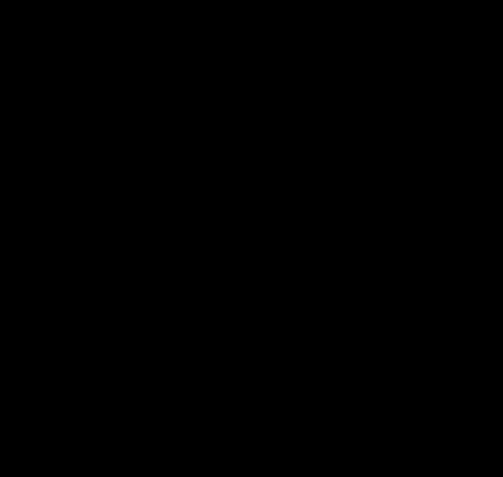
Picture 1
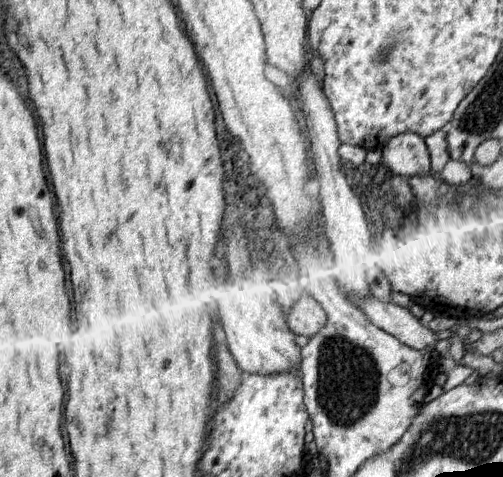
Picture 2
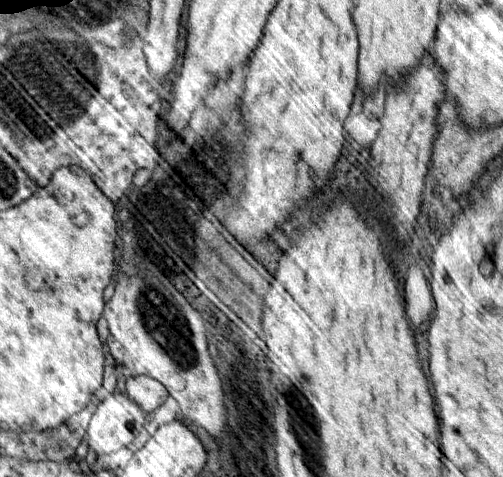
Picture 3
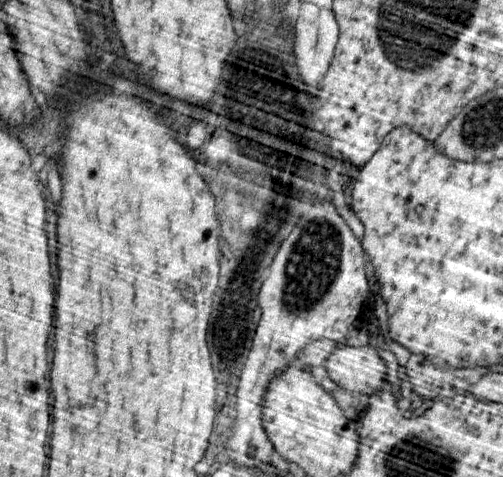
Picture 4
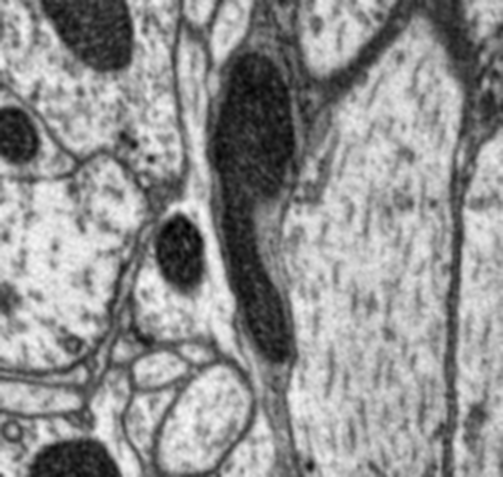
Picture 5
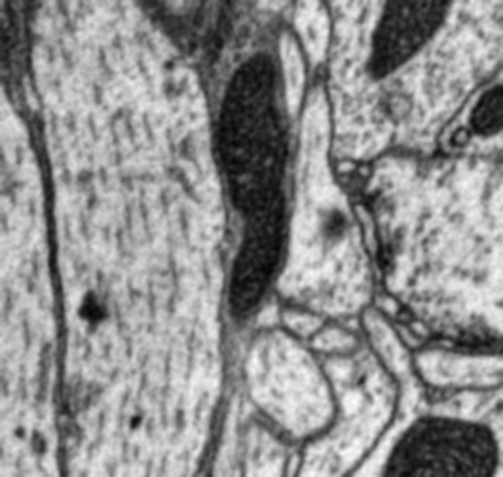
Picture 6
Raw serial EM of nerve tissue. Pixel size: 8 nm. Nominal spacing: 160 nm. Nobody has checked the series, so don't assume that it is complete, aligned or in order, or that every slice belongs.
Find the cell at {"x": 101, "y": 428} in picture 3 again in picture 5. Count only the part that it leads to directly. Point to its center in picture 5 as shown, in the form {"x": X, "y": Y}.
{"x": 157, "y": 369}

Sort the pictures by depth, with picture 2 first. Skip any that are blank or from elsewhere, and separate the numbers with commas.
2, 6, 5, 4, 3

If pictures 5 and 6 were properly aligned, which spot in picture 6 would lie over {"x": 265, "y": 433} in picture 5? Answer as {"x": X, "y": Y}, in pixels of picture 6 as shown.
{"x": 247, "y": 417}

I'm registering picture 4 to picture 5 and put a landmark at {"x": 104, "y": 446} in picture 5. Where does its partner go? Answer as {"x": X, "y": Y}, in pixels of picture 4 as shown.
{"x": 397, "y": 428}

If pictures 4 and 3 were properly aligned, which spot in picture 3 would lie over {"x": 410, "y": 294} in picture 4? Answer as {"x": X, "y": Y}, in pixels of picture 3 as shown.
{"x": 68, "y": 336}

